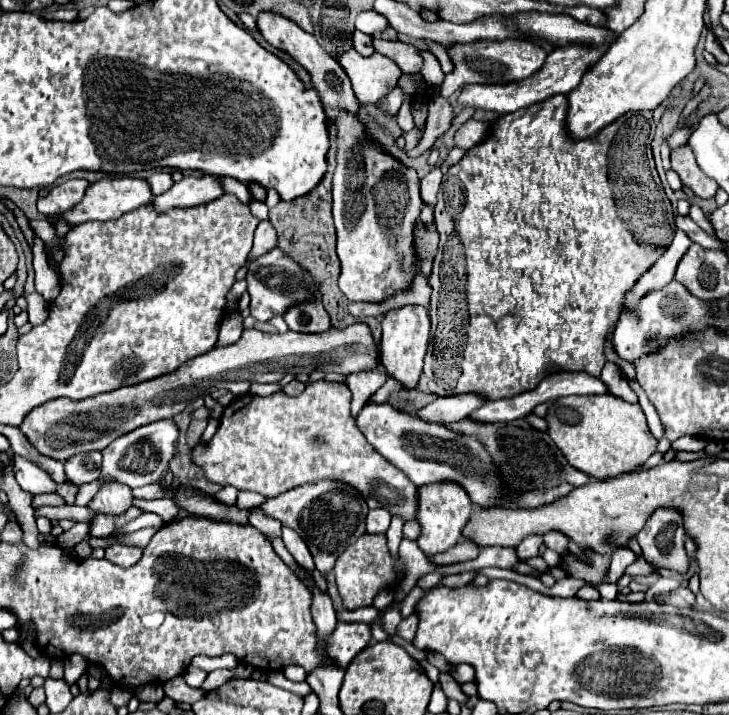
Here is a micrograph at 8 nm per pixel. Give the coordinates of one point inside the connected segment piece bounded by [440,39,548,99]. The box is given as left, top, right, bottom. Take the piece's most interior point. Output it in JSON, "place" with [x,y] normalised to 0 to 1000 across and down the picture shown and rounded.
{"place":[667,85]}

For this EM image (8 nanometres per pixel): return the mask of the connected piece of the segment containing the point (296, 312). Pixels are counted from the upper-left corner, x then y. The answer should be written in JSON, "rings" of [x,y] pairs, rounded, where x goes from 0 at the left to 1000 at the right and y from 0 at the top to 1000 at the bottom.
{"rings":[[[414,421],[414,427],[401,427],[390,438],[390,449],[395,460],[409,466],[439,466],[453,457],[453,441],[442,421]]]}

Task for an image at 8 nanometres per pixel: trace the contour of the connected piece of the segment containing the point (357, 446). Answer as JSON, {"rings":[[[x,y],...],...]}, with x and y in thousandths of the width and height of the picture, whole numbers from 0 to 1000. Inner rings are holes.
{"rings":[[[431,533],[431,536],[422,536],[420,544],[417,544],[409,555],[398,555],[398,552],[392,552],[390,547],[381,547],[381,550],[368,552],[368,555],[354,555],[354,552],[343,552],[343,550],[329,552],[329,555],[321,555],[321,561],[318,561],[318,564],[307,572],[307,578],[305,578],[302,597],[299,597],[296,608],[294,608],[288,617],[283,617],[283,620],[274,614],[274,617],[266,622],[266,628],[263,628],[263,648],[272,650],[272,653],[280,659],[280,667],[283,667],[285,673],[291,673],[291,676],[299,676],[299,678],[318,678],[318,681],[324,681],[324,684],[329,684],[329,687],[351,687],[351,690],[357,690],[357,692],[362,692],[362,695],[379,695],[379,692],[392,690],[392,687],[398,687],[398,684],[403,684],[403,681],[409,681],[409,678],[417,678],[417,676],[431,676],[431,673],[469,673],[469,676],[475,676],[475,678],[491,684],[491,687],[497,690],[497,695],[502,698],[502,703],[505,703],[508,712],[529,709],[538,720],[551,717],[554,723],[568,726],[568,723],[571,723],[571,678],[568,678],[551,659],[546,659],[540,650],[535,650],[535,648],[502,617],[502,611],[494,606],[494,600],[488,597],[488,589],[486,589],[486,583],[483,583],[483,578],[480,578],[480,561],[483,561],[483,547],[480,547],[472,536],[450,536],[450,533]]]}

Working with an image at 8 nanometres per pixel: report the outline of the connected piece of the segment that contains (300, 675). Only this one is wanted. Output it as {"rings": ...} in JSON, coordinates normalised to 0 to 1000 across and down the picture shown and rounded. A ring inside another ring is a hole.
{"rings":[[[395,930],[395,933],[390,936],[390,944],[392,944],[398,952],[409,952],[409,955],[420,952],[420,938],[417,938],[412,930]]]}

